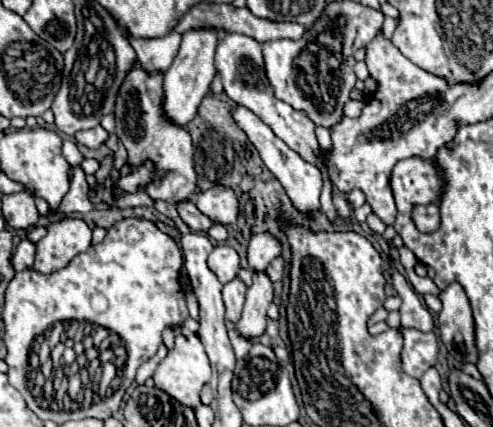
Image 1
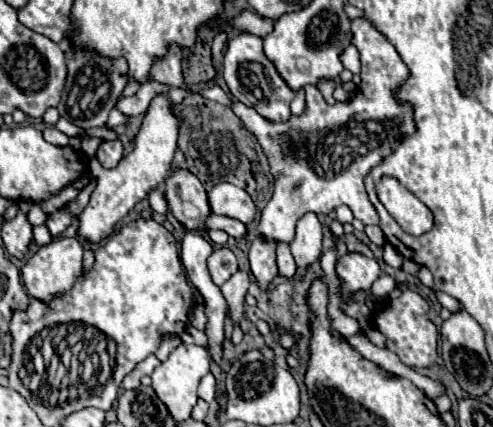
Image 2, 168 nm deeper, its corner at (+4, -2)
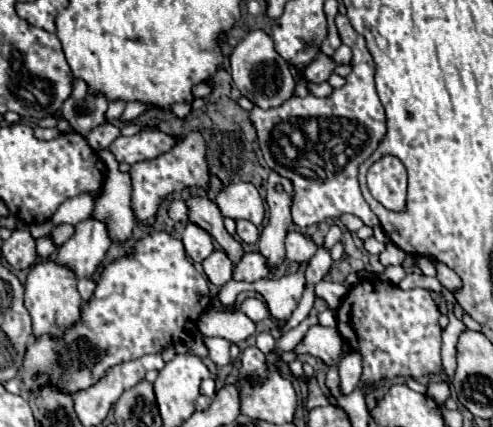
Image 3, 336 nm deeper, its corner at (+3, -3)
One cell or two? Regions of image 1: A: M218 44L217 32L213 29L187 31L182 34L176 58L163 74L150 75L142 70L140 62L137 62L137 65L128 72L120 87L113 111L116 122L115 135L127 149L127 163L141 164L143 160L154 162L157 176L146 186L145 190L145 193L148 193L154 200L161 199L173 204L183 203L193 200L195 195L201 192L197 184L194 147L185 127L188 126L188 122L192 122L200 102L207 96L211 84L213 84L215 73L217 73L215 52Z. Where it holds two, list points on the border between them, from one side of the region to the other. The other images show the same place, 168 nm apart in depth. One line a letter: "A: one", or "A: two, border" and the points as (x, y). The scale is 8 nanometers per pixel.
A: two, border (163, 74), (160, 80), (160, 111), (174, 125), (184, 128)

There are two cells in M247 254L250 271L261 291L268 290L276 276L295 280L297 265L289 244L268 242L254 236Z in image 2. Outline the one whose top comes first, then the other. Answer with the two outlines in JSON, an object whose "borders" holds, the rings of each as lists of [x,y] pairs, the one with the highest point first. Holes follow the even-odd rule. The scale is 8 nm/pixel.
{"borders":[[[[254,236],[251,244],[248,245],[250,271],[261,291],[268,290],[271,282],[278,276],[276,246],[277,243],[265,241],[258,236]]],[[[279,243],[276,246],[276,263],[278,276],[295,280],[297,265],[292,255],[289,244]]]]}

